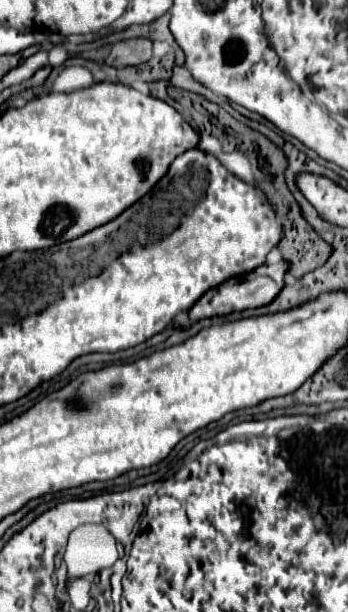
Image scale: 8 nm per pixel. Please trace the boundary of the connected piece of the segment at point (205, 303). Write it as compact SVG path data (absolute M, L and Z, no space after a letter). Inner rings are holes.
M277 262L277 264L263 264L247 274L241 274L241 276L235 276L235 278L229 278L227 282L223 282L221 286L209 290L207 294L203 294L195 306L189 310L189 320L191 322L197 322L197 320L203 320L203 318L213 318L213 316L227 316L227 314L233 314L233 312L243 312L247 308L259 308L263 304L269 304L277 294L279 290L283 288L283 274L287 270L287 264L285 262Z

